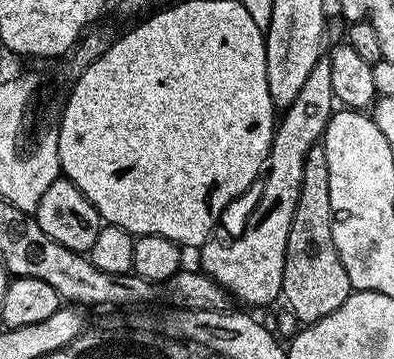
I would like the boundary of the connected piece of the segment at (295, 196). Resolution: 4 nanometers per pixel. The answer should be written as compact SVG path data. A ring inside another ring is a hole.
M311 79L304 83L304 87L300 87L300 95L296 95L291 105L285 106L283 113L286 114L283 117L281 114L277 122L274 138L266 156L264 180L261 182L262 194L259 195L258 202L255 203L254 210L251 211L250 218L242 229L242 234L232 238L231 241L211 239L201 246L201 272L214 277L216 283L220 283L220 287L224 287L235 302L243 301L246 305L270 305L282 296L288 231L292 227L292 215L296 215L296 203L300 199L300 183L304 183L304 159L308 159L308 151L312 151L312 147L323 140L326 125L332 116L331 98L327 96L324 89L322 94L322 89L316 82L317 80Z

